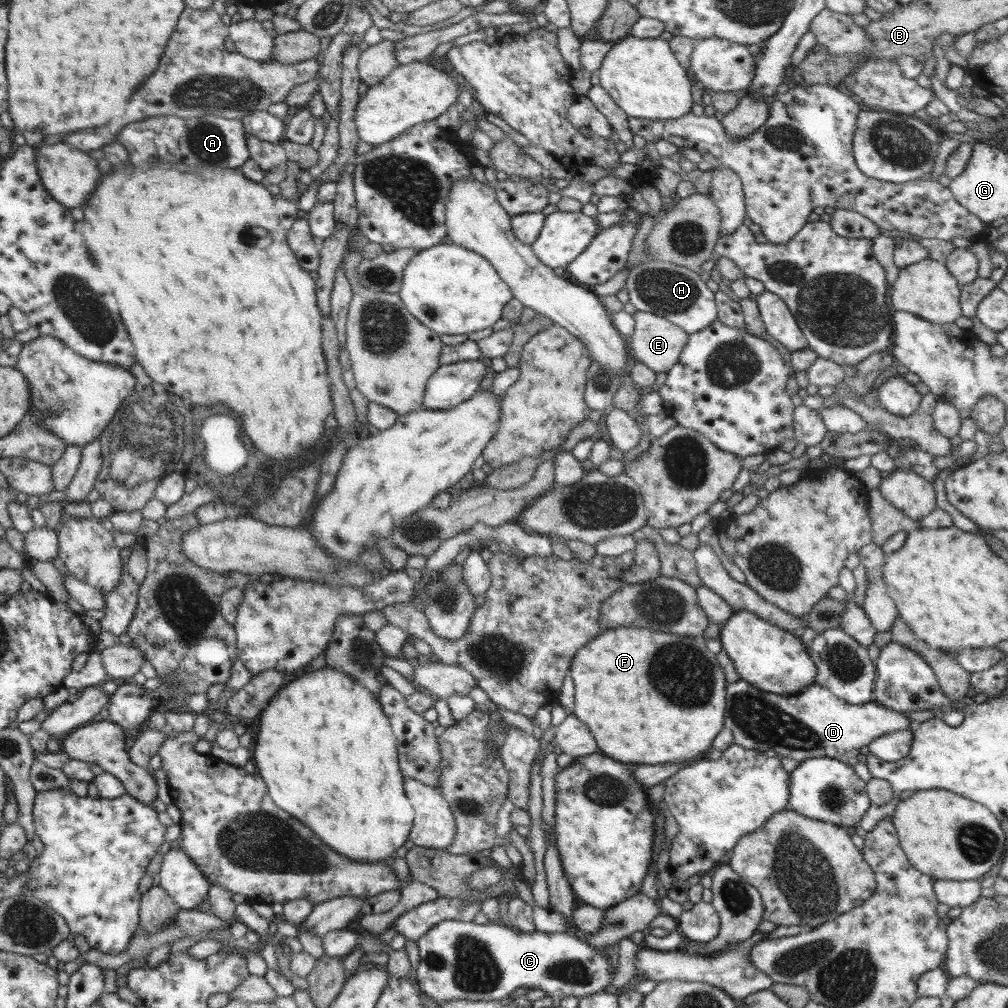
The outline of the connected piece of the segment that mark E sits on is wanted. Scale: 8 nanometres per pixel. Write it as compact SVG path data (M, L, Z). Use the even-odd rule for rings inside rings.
M636 311L633 317L634 332L628 342L632 356L656 373L667 373L678 362L689 333L662 315Z

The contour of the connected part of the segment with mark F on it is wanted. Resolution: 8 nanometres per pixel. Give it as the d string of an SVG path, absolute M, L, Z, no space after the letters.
M646 628L605 629L574 655L570 678L575 686L573 715L589 729L599 751L618 762L690 764L706 755L716 735L725 728L727 680L716 655L701 638Z

